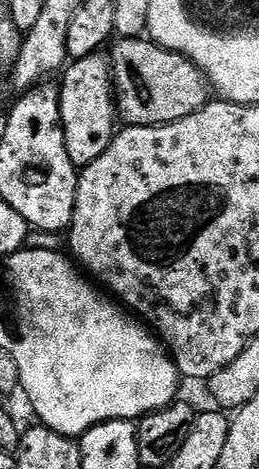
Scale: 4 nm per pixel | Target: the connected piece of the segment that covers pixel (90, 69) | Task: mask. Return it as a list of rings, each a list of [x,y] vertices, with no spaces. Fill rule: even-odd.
[[[92,53],[86,58],[75,59],[67,67],[69,70],[65,72],[64,79],[59,79],[58,82],[60,123],[64,129],[66,152],[77,168],[83,168],[98,160],[98,156],[102,156],[102,152],[110,148],[118,133],[118,111],[113,90],[114,82],[110,77],[110,62],[107,57],[100,57],[99,53]]]

